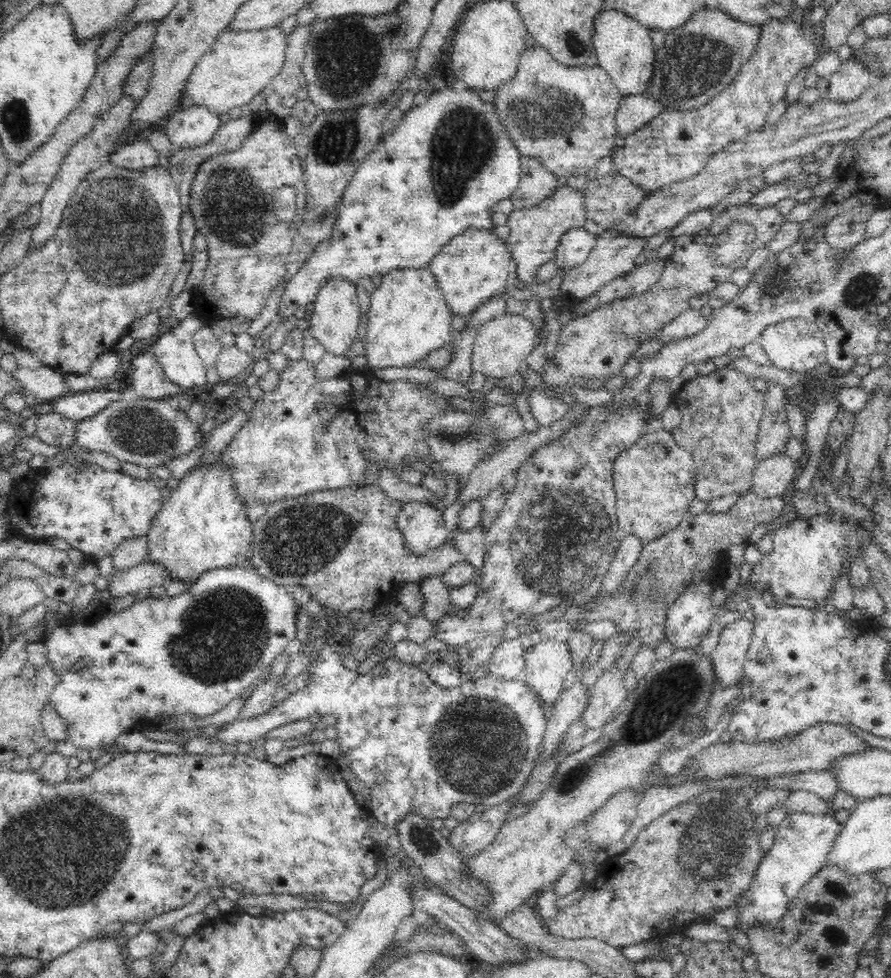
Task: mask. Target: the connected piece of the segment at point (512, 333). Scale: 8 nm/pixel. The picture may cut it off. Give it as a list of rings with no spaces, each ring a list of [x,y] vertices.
[[[508,313],[495,317],[480,327],[476,334],[476,340],[472,346],[472,369],[486,377],[503,379],[514,376],[518,373],[522,361],[525,361],[532,352],[534,338],[536,338],[536,329],[528,318]]]

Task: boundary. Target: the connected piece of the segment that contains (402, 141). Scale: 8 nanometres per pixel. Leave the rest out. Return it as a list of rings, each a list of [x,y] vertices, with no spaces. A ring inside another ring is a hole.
[[[442,88],[440,92],[432,94],[428,98],[426,104],[412,108],[402,118],[398,125],[391,127],[389,134],[384,134],[381,139],[373,146],[372,150],[366,155],[366,158],[359,164],[352,182],[348,184],[348,188],[344,190],[341,203],[338,207],[337,221],[331,232],[330,240],[321,240],[320,244],[314,249],[314,252],[308,257],[308,260],[302,265],[302,268],[287,282],[284,294],[282,295],[277,315],[280,320],[280,325],[284,325],[284,320],[298,318],[301,311],[306,308],[307,304],[313,303],[316,300],[317,292],[323,285],[325,280],[333,276],[342,276],[344,279],[356,284],[360,278],[365,276],[374,276],[380,274],[382,277],[395,268],[424,268],[428,267],[430,261],[436,256],[436,253],[441,251],[441,248],[453,237],[458,236],[461,232],[467,230],[468,227],[476,229],[492,229],[494,224],[490,219],[491,208],[498,204],[504,198],[510,198],[510,195],[520,184],[520,174],[522,166],[520,162],[521,154],[518,147],[510,140],[510,137],[505,133],[505,128],[500,124],[500,119],[496,115],[496,111],[492,110],[490,104],[482,102],[476,94],[472,94],[470,90],[462,90],[456,92],[452,88]]]

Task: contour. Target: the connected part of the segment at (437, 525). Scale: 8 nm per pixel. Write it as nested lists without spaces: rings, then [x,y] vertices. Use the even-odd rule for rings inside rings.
[[[408,501],[404,503],[400,509],[400,514],[396,516],[396,525],[402,532],[408,551],[417,556],[424,556],[428,552],[434,552],[434,548],[442,546],[444,540],[448,540],[449,537],[443,514],[434,505],[426,501]]]

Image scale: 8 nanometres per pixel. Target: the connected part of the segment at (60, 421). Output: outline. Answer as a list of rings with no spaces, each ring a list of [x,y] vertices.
[[[54,412],[40,413],[35,421],[35,437],[46,444],[70,447],[75,444],[77,421]]]

